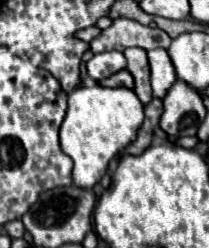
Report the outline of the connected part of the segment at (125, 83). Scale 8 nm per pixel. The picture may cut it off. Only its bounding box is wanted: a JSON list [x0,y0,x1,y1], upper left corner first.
[100,71,134,89]

